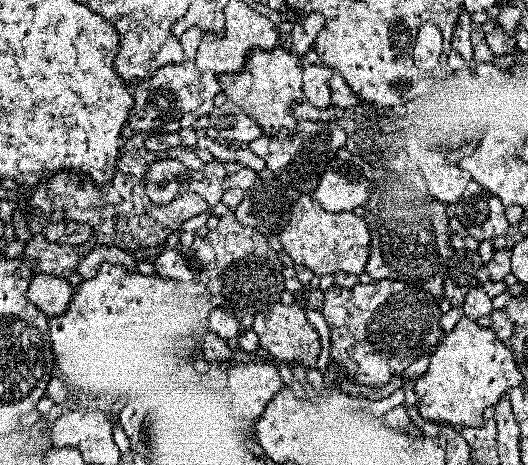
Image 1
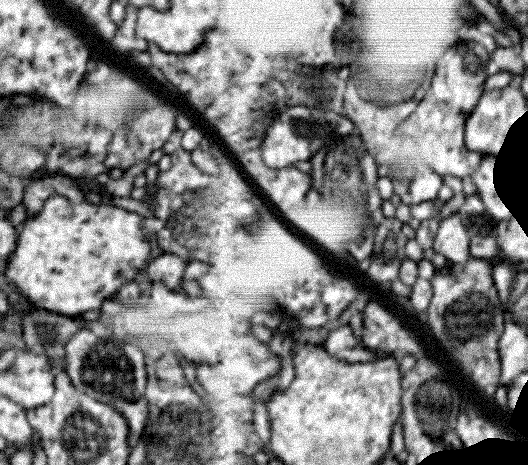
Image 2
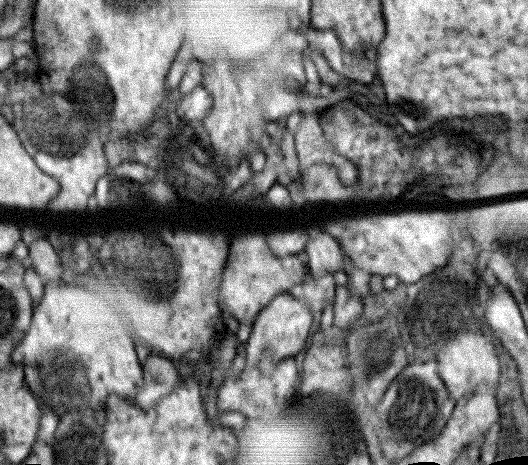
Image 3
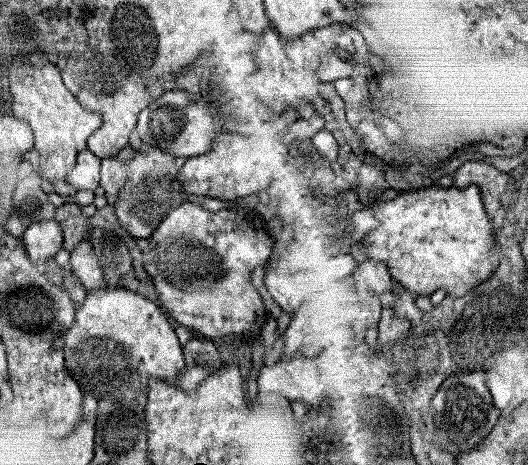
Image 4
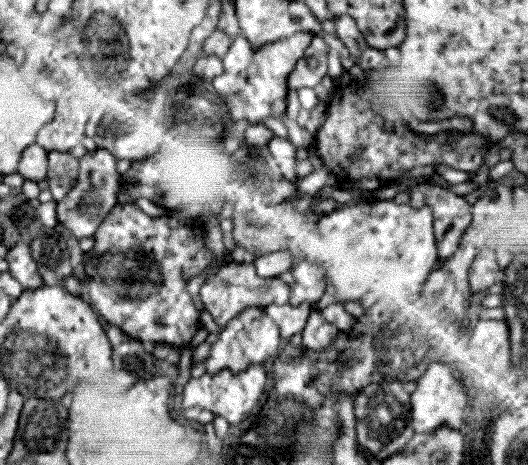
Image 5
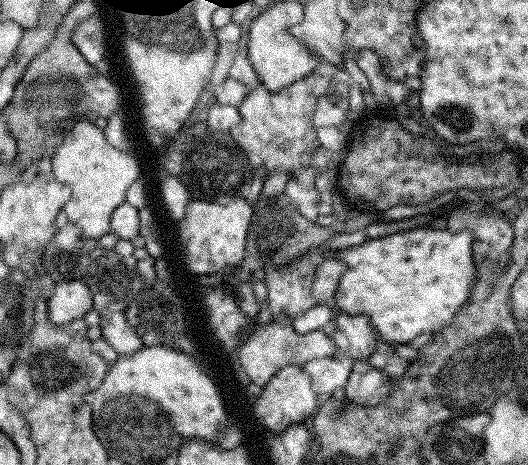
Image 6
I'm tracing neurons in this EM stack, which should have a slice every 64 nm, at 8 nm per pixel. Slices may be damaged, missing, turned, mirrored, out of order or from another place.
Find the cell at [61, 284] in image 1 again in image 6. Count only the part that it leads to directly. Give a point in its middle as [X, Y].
[525, 291]

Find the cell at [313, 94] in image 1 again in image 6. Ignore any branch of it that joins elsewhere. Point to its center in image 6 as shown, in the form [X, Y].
[234, 93]

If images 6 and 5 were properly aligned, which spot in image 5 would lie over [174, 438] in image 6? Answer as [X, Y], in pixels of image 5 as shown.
[70, 381]

